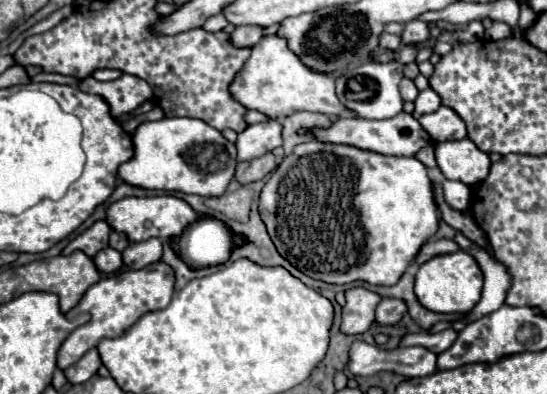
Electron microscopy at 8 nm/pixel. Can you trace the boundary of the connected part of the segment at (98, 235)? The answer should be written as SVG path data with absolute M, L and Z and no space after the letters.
M96 221L90 229L86 229L76 239L72 239L62 253L70 255L72 251L80 249L88 257L94 257L100 249L104 249L108 245L108 237L110 237L110 225L106 221Z

